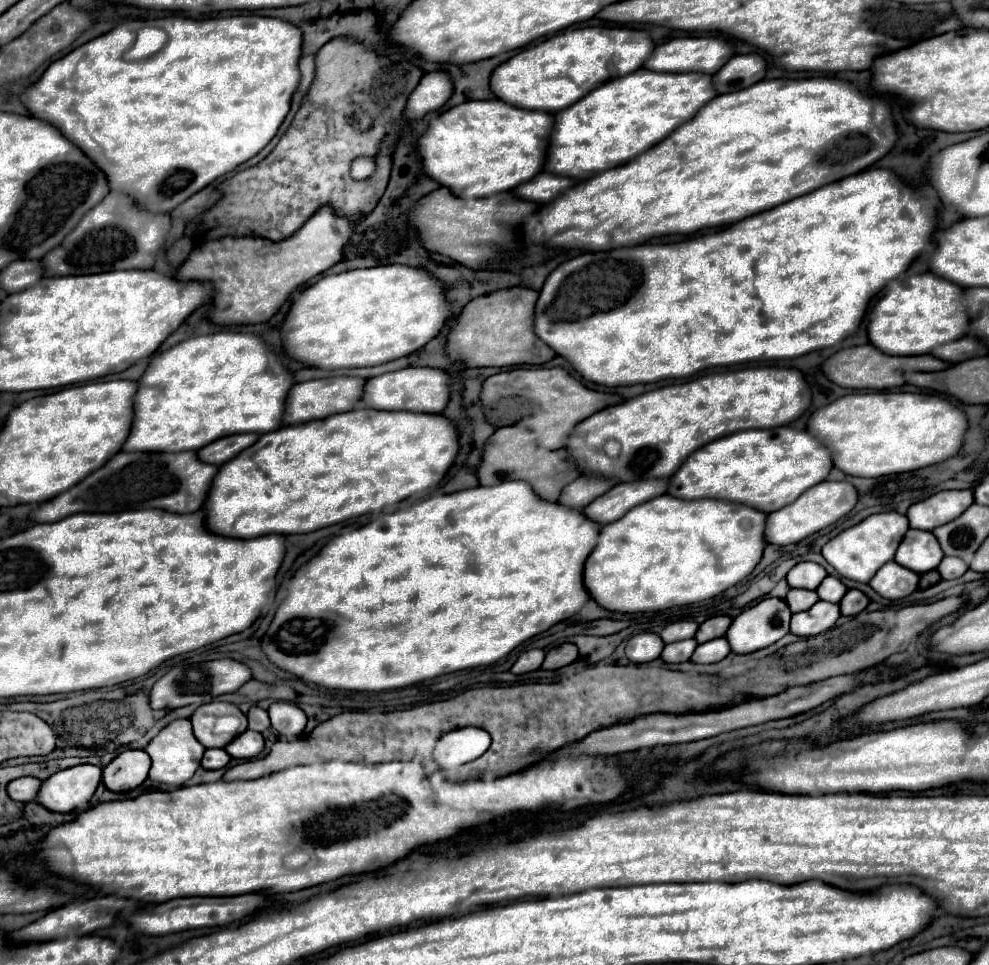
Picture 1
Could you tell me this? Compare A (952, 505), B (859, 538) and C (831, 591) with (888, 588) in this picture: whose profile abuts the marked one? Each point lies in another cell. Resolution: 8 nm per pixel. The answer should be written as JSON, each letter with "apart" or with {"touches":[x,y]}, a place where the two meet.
{"A":"apart","B":{"touches":[880,567]},"C":"apart"}

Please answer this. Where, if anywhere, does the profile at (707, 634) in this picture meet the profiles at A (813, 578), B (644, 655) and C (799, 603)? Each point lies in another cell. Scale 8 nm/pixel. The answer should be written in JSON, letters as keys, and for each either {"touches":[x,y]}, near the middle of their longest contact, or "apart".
{"A":"apart","B":"apart","C":"apart"}

